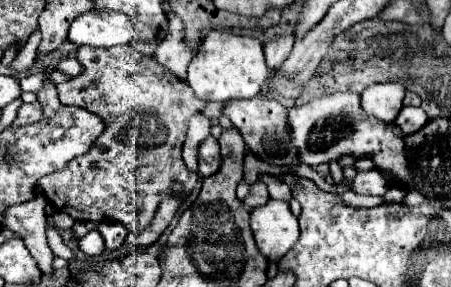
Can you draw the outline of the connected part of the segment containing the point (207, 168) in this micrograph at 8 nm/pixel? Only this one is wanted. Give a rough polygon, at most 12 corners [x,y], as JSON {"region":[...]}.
{"region":[[219,142],[199,144],[199,174],[211,176],[221,164]]}

